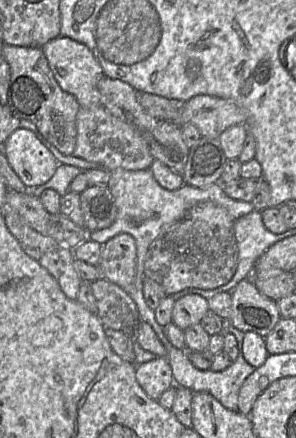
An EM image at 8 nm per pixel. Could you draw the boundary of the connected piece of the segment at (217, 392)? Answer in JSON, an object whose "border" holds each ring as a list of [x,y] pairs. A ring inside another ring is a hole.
{"border":[[[161,337],[158,338],[166,348],[166,358],[172,369],[174,385],[186,387],[192,392],[207,392],[216,398],[225,408],[230,410],[238,409],[239,390],[245,379],[255,369],[245,360],[242,348],[240,348],[237,359],[224,370],[200,370],[191,363],[186,349],[177,349],[171,343],[165,343]]]}

